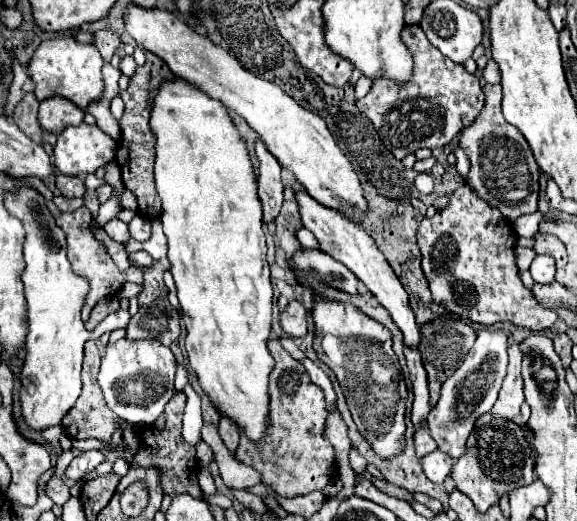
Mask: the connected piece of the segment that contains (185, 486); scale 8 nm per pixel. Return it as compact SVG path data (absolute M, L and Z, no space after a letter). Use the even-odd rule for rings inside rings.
M176 393L170 403L168 403L168 411L166 411L166 429L162 433L152 433L150 429L154 427L138 427L138 425L130 425L128 423L128 429L124 431L118 431L114 433L114 439L110 439L112 445L120 445L124 447L122 453L108 453L106 451L106 445L104 441L98 441L98 439L88 439L88 441L74 441L74 449L100 449L104 455L106 455L106 463L98 465L94 471L90 471L84 479L94 479L94 477L102 477L102 475L108 475L112 471L112 465L118 457L126 457L126 461L130 465L156 465L164 471L162 475L162 485L164 485L164 491L166 495L178 495L178 493L188 493L200 501L204 501L204 493L198 485L198 459L196 459L196 447L194 445L188 445L182 437L182 415L184 415L184 407L186 407L186 395L184 393Z

